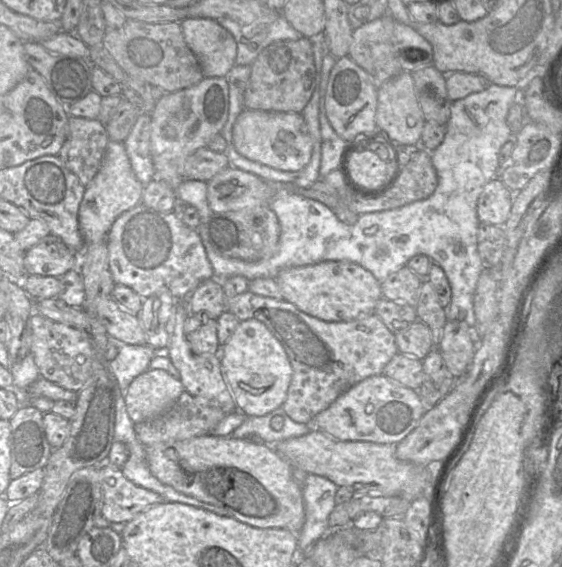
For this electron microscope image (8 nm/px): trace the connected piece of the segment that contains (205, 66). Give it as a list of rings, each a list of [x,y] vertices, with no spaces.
[[[186,18],[181,23],[186,44],[196,56],[204,78],[222,78],[235,65],[237,44],[216,20]]]

